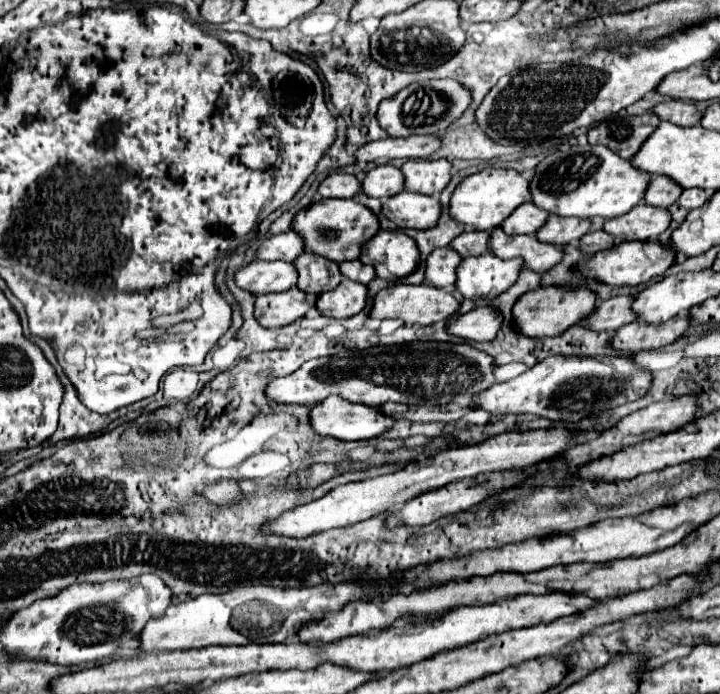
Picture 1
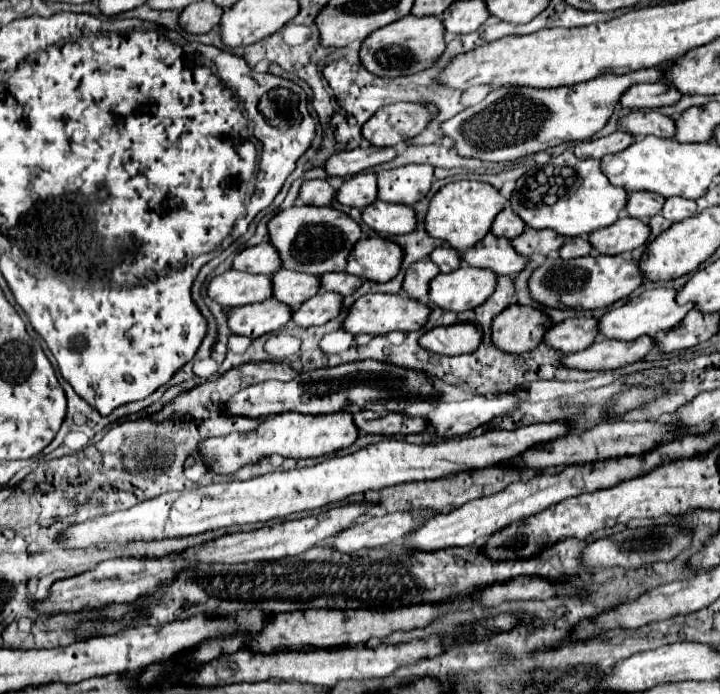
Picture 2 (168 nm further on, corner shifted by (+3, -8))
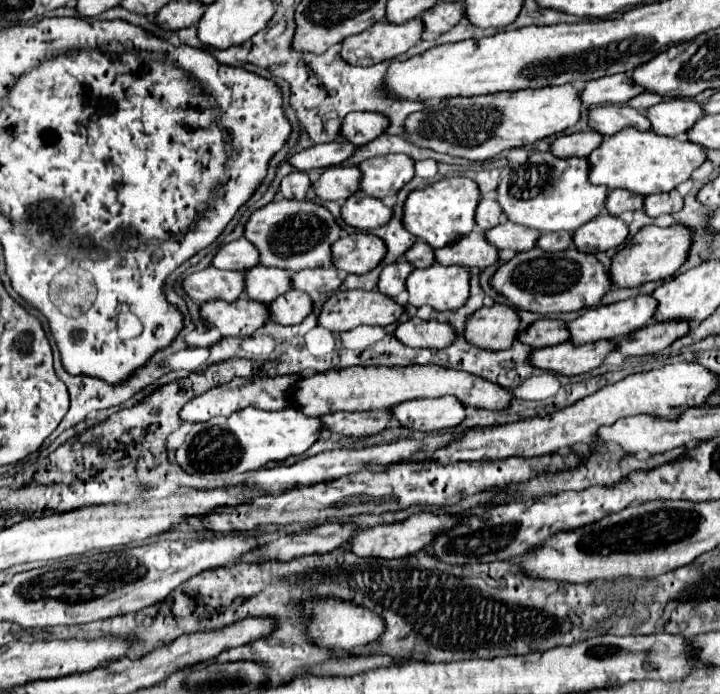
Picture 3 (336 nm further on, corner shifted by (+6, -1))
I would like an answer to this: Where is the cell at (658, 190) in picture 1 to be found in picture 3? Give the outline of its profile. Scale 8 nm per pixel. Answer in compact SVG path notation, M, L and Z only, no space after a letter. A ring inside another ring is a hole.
M610 190L606 200L606 210L612 216L620 216L622 212L644 208L644 200L646 200L644 194L636 194L630 190Z

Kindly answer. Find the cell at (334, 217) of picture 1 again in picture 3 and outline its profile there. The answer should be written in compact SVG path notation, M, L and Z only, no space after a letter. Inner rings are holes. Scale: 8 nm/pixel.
M274 200L264 208L256 210L248 224L244 238L248 238L260 252L260 264L284 268L290 272L300 272L304 268L332 268L332 244L340 238L340 224L332 216L330 210L318 204L310 204L310 200Z

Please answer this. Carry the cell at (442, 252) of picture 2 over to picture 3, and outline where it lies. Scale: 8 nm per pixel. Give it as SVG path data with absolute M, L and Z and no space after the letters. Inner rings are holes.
M418 240L412 250L408 250L408 254L404 254L416 268L430 268L432 264L436 264L436 258L434 258L434 248L428 246L428 242L424 240Z

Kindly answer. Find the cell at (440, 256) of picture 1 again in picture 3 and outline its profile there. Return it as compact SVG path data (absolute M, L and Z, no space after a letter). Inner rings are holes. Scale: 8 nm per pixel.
M406 258L394 262L392 266L384 266L378 282L378 290L390 298L398 298L406 290L406 278L414 272L414 264Z

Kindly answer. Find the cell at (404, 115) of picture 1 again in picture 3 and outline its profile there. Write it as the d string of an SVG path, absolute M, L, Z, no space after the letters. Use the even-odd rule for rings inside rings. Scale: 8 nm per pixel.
M352 112L344 118L342 134L354 146L364 146L388 130L390 120L380 112Z

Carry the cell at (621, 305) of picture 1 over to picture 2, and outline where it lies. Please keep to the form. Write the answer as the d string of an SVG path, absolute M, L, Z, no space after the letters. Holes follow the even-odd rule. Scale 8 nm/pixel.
M575 317L555 323L543 335L543 343L561 353L577 353L587 349L599 335L595 317Z

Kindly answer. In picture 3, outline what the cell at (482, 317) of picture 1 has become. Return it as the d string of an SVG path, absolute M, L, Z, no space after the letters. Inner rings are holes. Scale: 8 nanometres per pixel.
M410 318L408 322L402 322L396 332L396 338L412 348L432 348L432 350L446 350L456 340L456 330L450 322L438 322L438 320L420 320Z

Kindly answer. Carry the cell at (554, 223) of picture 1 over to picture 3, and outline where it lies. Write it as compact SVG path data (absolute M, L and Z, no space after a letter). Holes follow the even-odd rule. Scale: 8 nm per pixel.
M502 220L496 228L486 230L486 234L488 234L488 242L492 242L494 246L498 246L500 250L512 248L516 252L532 250L536 246L538 238L540 238L538 230L514 224L510 220Z

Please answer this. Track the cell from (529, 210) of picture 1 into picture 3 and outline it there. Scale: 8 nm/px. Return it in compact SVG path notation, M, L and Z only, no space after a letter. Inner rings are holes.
M482 198L480 206L476 210L476 218L478 218L478 228L480 230L490 230L490 228L494 228L494 226L500 224L502 208L500 208L500 204L496 200Z

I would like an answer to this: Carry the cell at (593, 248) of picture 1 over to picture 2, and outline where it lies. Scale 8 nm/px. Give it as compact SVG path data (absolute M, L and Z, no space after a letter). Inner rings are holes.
M585 237L565 239L563 247L559 249L561 259L577 259L577 257L585 257L585 255L591 255L591 253L593 253L593 247Z

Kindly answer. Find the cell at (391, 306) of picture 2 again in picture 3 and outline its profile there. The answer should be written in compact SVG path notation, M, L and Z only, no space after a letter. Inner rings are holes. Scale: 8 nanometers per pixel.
M348 290L348 292L336 292L326 300L322 306L322 312L318 316L318 324L328 328L330 332L346 332L356 326L390 326L404 314L404 306L396 304L392 298L384 296L378 290L366 292L366 290Z

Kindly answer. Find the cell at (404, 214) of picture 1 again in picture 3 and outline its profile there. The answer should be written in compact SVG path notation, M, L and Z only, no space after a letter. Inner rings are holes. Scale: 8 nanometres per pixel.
M356 192L344 202L342 218L354 228L374 230L392 220L392 208L384 206L378 198L370 198L364 192Z

